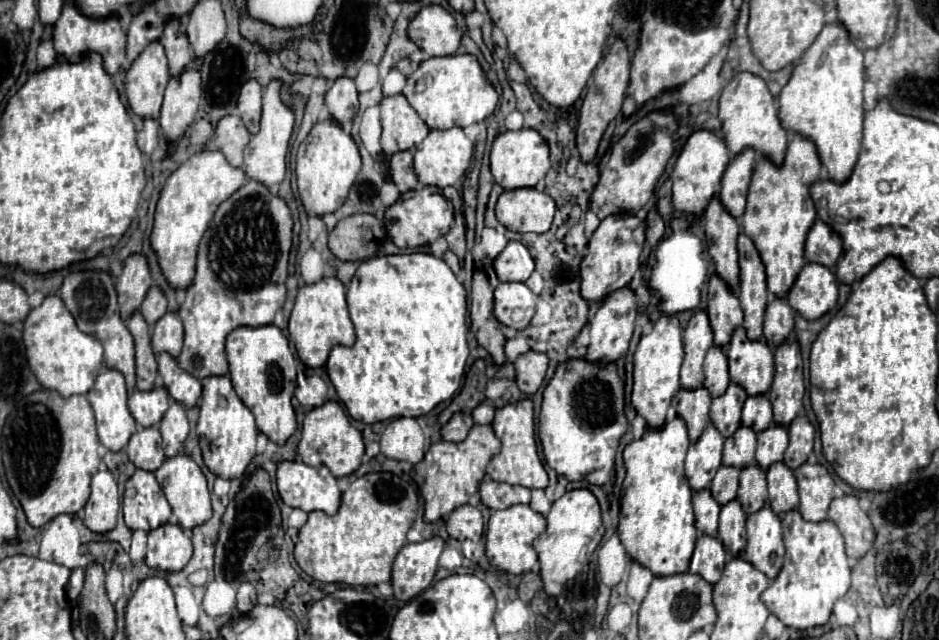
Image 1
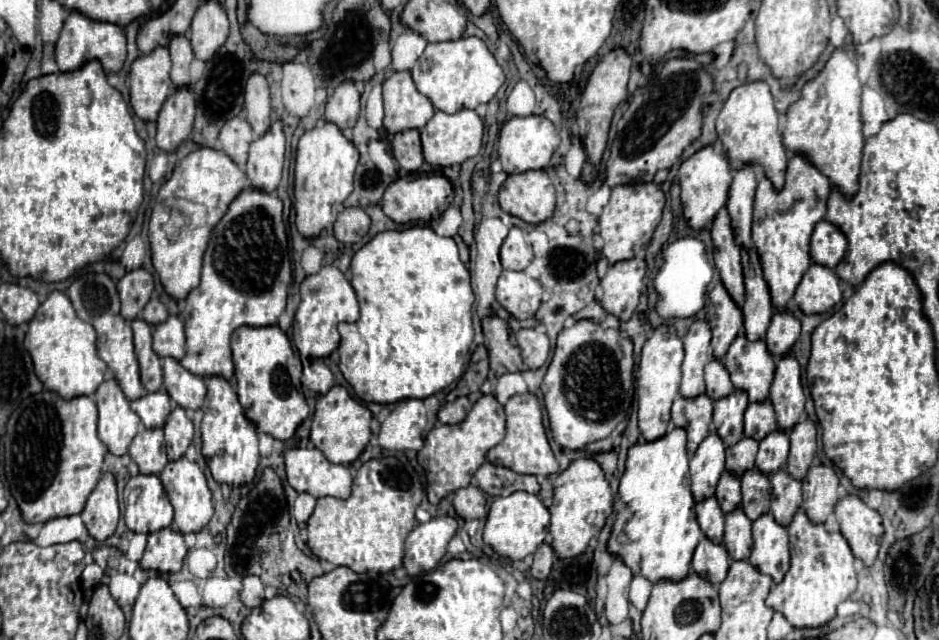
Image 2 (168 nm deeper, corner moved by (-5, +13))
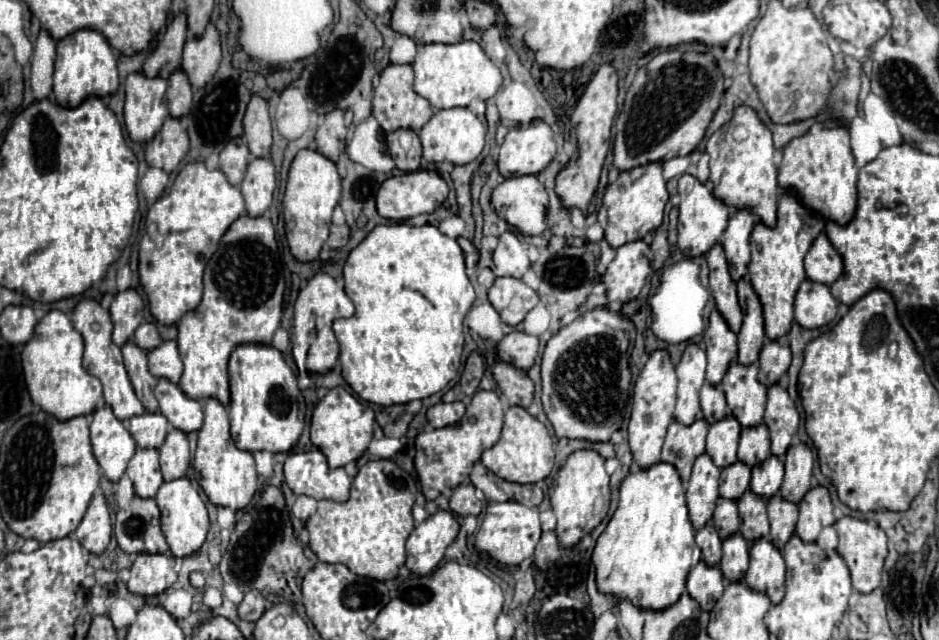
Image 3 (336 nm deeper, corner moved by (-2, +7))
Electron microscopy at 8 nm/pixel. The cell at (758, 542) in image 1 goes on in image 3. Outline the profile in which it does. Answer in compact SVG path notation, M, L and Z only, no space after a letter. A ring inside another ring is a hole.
M759 538L751 542L749 570L745 582L753 590L763 590L773 604L783 600L785 594L785 560L781 550L769 540Z

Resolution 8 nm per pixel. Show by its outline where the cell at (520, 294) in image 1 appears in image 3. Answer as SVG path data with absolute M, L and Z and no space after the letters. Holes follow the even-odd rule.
M497 278L489 288L489 302L499 312L501 320L509 326L523 322L527 312L537 306L539 296L523 280Z

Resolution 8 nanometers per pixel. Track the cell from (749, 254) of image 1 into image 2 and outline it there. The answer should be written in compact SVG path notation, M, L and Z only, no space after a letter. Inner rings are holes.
M742 250L742 268L744 268L744 286L746 286L746 304L742 308L744 328L746 328L746 338L750 342L756 342L764 338L774 308L772 308L768 286L762 276L762 266L756 250Z

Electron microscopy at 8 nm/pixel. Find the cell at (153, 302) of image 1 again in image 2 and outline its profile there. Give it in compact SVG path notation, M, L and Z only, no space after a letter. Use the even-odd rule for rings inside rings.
M152 298L152 300L146 304L144 312L142 312L142 320L148 322L150 326L158 326L158 324L162 324L166 318L168 318L168 312L166 312L166 308L160 304L158 298Z

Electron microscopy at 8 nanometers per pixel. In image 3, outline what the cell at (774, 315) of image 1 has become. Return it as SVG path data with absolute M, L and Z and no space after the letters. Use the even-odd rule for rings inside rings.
M767 340L759 356L759 380L765 386L775 384L791 364L791 348L781 340Z

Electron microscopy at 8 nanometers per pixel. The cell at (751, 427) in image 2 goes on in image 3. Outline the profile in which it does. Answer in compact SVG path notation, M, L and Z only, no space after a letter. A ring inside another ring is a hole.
M765 424L753 426L753 428L743 428L741 432L741 440L739 440L739 460L753 466L761 460L765 460L765 456L769 456L769 430Z

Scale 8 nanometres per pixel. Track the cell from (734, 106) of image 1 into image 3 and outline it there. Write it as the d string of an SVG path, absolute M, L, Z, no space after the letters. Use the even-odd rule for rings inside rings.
M737 106L733 118L707 140L707 154L711 156L709 182L713 184L713 194L729 206L751 208L753 214L757 214L767 226L775 226L779 202L779 182L773 152L773 134L751 106Z

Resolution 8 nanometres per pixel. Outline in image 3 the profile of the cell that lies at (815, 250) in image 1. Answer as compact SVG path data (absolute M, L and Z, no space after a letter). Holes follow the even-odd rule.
M819 234L805 256L807 278L821 284L833 284L843 274L843 258L825 234Z

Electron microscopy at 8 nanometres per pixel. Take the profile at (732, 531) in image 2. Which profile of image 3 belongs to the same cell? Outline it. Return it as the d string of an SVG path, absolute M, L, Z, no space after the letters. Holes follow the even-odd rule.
M731 534L723 540L723 558L719 568L731 582L743 580L749 566L749 544L741 534Z

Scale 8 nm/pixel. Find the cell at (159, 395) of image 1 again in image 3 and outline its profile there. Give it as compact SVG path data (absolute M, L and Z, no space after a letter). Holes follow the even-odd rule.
M145 412L127 420L129 432L137 440L139 448L159 448L167 436L169 422L161 412Z

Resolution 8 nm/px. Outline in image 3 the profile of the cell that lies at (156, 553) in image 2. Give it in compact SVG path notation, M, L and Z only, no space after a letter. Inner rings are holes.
M137 554L127 582L133 594L157 596L177 580L175 558L171 554Z

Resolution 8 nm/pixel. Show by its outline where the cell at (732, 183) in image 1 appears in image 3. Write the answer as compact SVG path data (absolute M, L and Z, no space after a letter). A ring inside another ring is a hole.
M739 208L731 218L721 236L721 244L729 262L731 278L737 282L747 274L749 264L749 236L757 218L751 210Z

